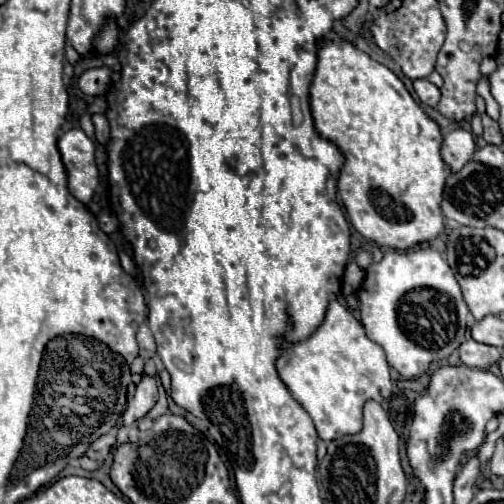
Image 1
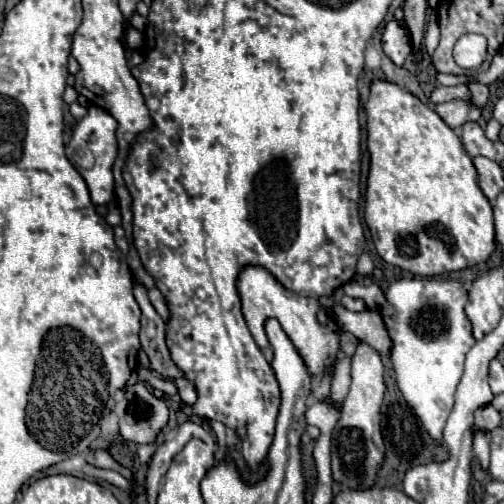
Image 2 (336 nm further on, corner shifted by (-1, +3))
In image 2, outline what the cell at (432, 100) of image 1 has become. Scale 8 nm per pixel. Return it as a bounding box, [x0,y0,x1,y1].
[431,84,469,104]

